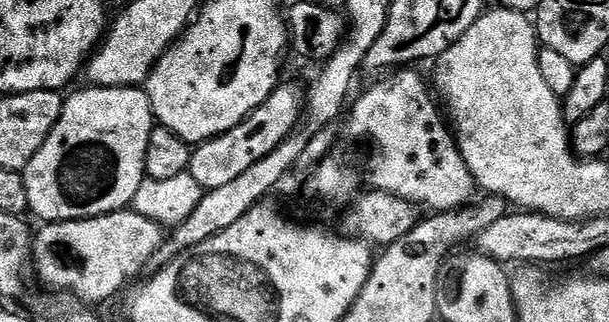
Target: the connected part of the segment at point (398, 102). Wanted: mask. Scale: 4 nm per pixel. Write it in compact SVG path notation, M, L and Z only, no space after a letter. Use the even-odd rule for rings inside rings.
M406 67L401 71L391 72L383 76L386 78L376 82L371 89L364 90L358 98L355 96L344 117L346 133L358 141L370 141L374 148L374 154L370 157L369 183L373 188L400 195L423 206L426 204L431 214L447 213L475 200L474 176L472 171L468 171L468 163L464 163L464 155L460 155L458 138L454 136L427 78L425 81L420 74L413 73L414 71L413 68Z

